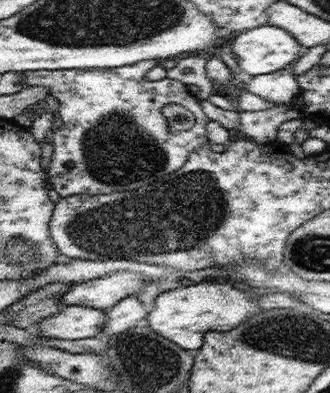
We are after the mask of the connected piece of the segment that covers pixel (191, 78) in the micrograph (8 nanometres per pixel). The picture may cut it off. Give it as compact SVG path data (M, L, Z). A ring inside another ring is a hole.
M186 57L186 59L178 60L176 67L167 70L167 77L199 87L199 91L195 93L199 100L207 100L210 95L216 93L217 86L208 77L206 71L207 59L202 57Z

